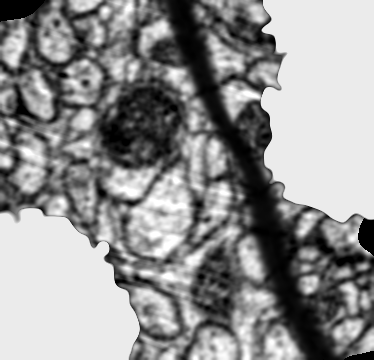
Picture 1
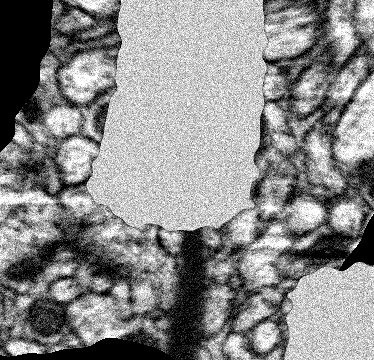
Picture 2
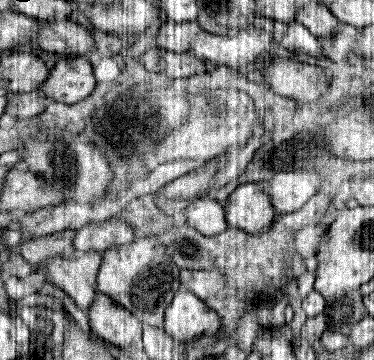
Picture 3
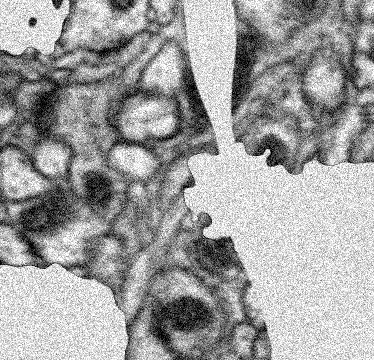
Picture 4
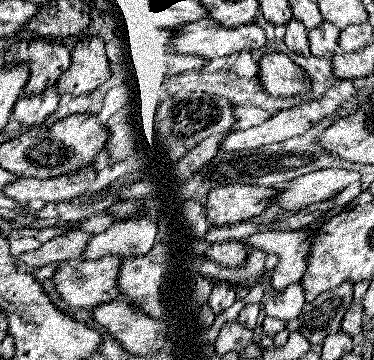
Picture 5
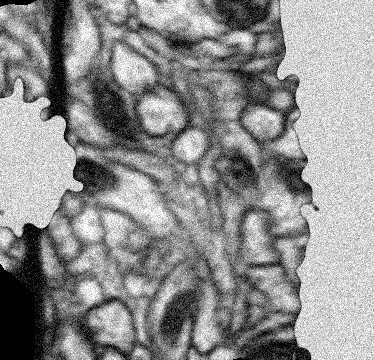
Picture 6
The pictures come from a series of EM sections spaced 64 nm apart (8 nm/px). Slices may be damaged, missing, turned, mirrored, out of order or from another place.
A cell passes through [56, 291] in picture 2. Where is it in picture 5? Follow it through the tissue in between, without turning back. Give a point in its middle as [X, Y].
[286, 306]

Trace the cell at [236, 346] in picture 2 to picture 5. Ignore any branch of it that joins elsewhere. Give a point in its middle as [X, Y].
[323, 44]

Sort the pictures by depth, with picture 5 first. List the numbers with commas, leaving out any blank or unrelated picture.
5, 6, 4, 3, 1, 2

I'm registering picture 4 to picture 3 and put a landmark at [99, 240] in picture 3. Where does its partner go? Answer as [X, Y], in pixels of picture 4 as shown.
[102, 272]

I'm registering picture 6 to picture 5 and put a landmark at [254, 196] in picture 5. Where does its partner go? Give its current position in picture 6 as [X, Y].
[147, 97]

